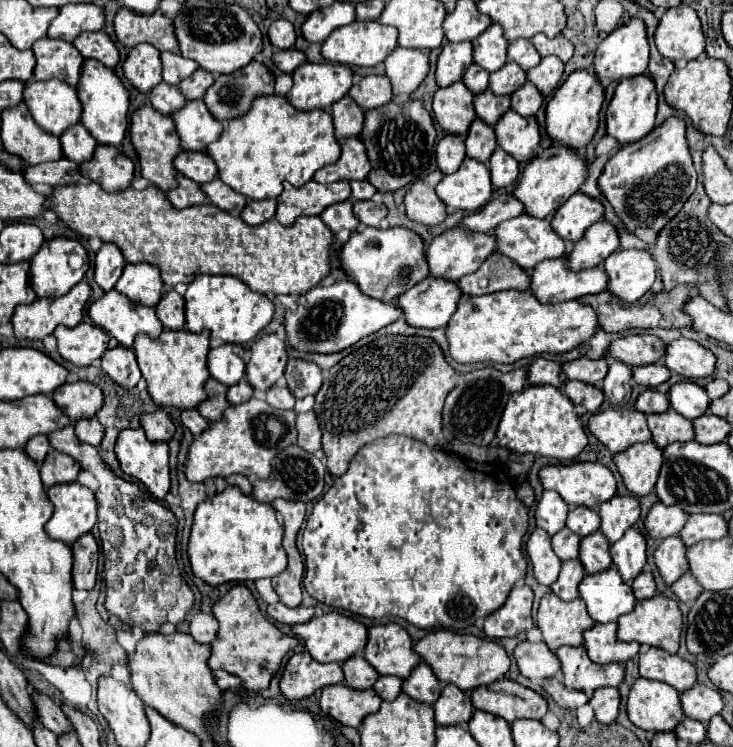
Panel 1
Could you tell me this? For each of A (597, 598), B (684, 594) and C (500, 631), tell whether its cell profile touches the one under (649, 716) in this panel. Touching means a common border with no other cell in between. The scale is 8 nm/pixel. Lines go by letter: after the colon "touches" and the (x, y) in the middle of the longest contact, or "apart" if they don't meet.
A: apart
B: apart
C: apart

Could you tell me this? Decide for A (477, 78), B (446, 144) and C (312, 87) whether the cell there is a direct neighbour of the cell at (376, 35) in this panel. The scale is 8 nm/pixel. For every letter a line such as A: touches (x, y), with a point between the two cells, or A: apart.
A: apart
B: apart
C: touches (340, 63)

